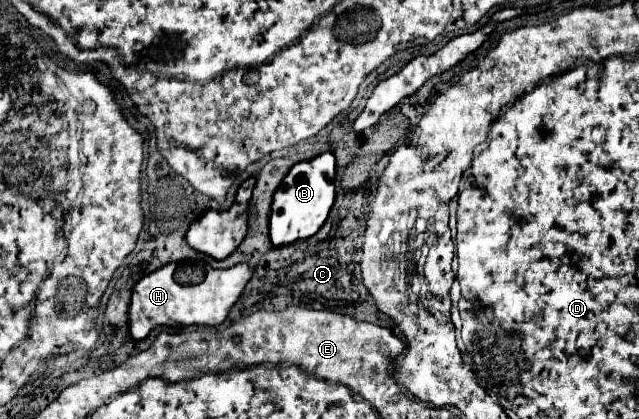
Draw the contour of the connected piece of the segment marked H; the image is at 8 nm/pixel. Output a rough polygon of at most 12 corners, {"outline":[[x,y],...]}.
{"outline":[[177,263],[145,275],[129,307],[129,333],[221,325],[253,267],[205,271],[179,285]]}

